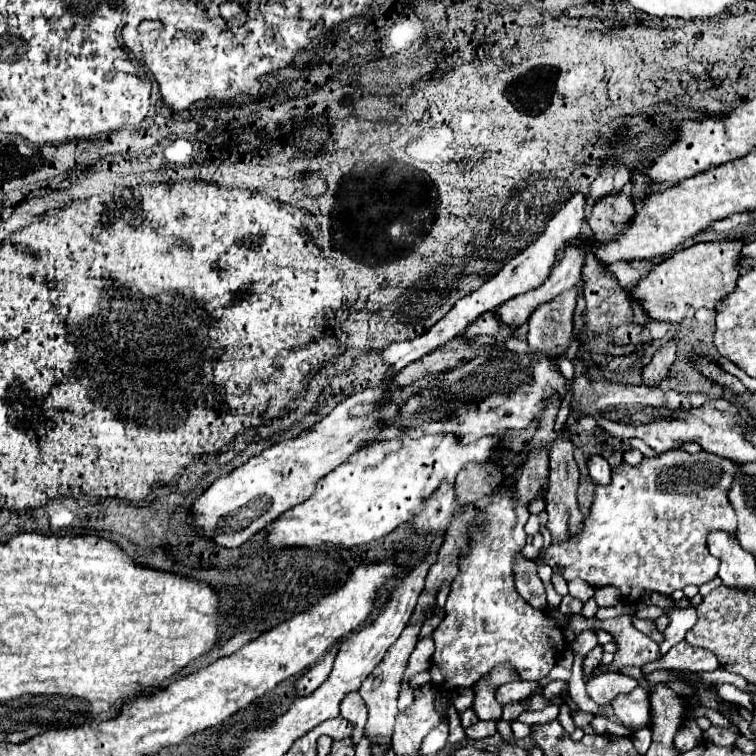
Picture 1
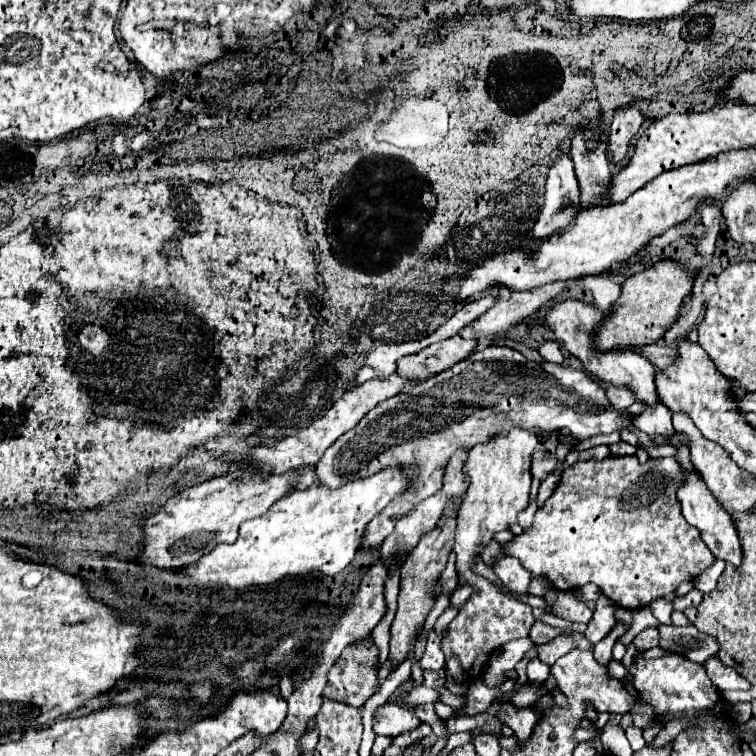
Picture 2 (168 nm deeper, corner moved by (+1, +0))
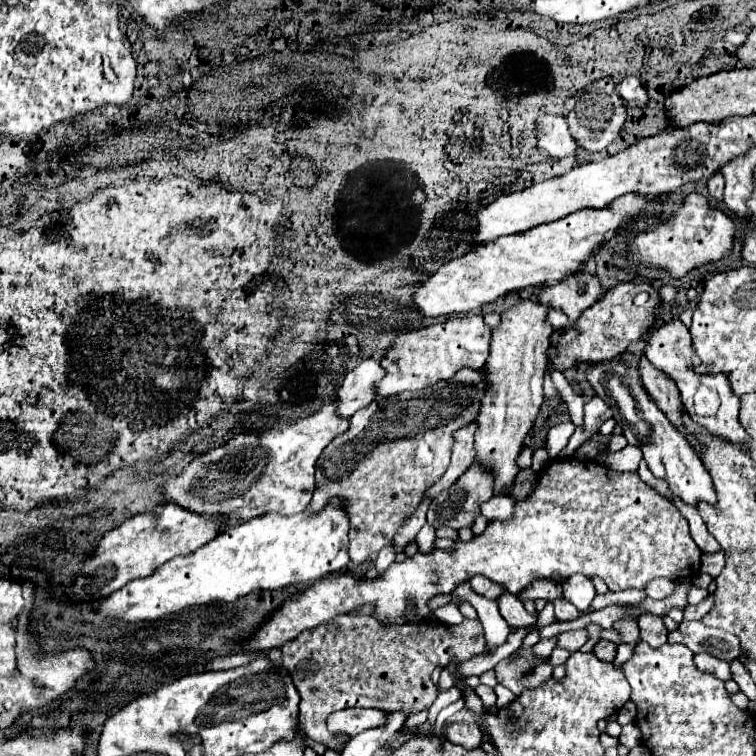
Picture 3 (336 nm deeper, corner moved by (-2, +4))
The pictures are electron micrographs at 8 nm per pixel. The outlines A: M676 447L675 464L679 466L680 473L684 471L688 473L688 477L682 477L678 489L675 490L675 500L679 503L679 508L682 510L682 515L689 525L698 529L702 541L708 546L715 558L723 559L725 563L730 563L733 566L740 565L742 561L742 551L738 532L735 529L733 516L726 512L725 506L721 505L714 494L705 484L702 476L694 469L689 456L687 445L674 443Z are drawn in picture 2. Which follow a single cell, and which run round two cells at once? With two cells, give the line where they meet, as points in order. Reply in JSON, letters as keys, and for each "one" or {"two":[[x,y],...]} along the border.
{"A":"one"}

